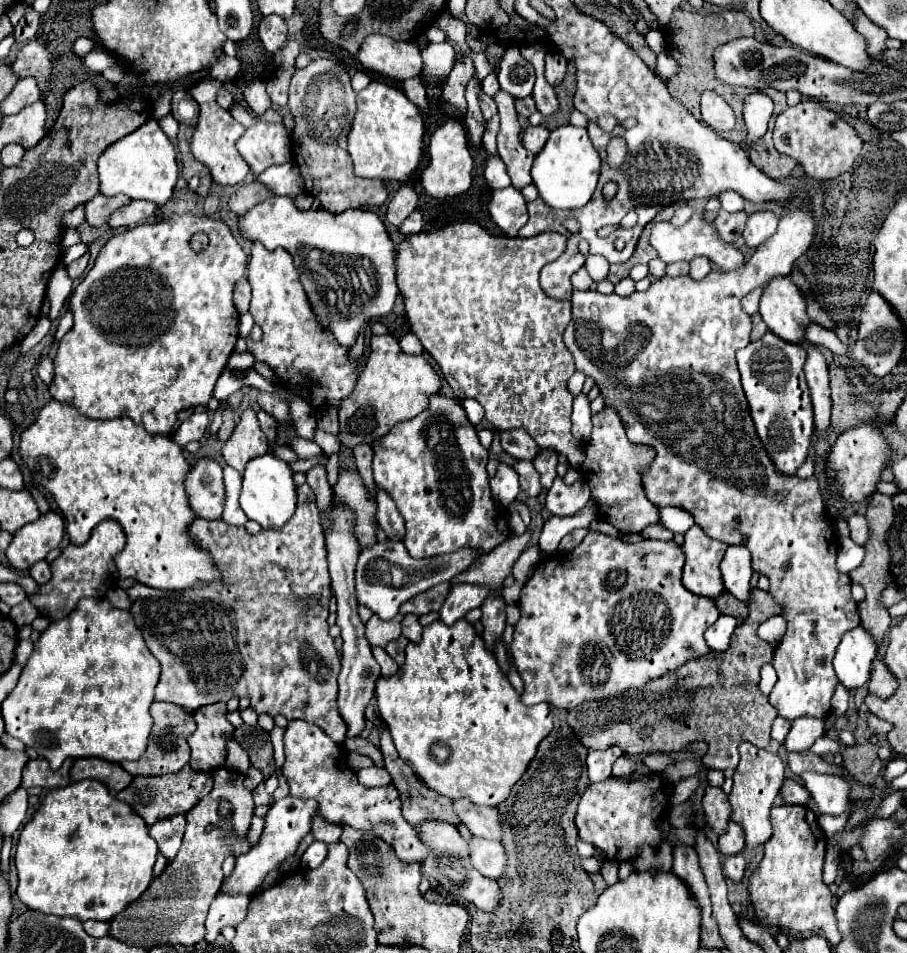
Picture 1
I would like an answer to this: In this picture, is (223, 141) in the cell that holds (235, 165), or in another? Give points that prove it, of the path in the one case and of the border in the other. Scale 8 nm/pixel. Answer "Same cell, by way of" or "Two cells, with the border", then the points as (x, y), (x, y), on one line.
Same cell, by way of (232, 153)

